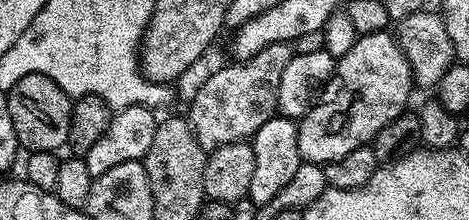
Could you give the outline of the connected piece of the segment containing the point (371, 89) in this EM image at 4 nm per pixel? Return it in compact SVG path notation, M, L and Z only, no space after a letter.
M388 31L359 36L350 53L339 56L335 78L341 83L336 96L309 107L299 120L296 132L303 162L323 165L346 157L346 153L354 153L354 149L369 146L390 121L405 114L404 106L414 92L410 65Z

